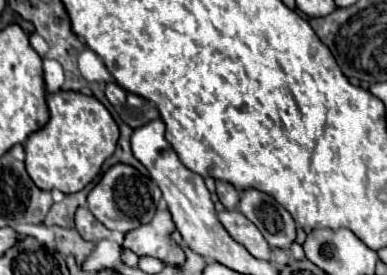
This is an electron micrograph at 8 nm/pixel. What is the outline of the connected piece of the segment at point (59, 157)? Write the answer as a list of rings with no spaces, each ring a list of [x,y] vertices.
[[[56,92],[46,96],[50,120],[44,128],[32,132],[24,142],[26,170],[42,190],[58,188],[64,194],[80,192],[98,174],[106,158],[112,156],[118,142],[118,124],[102,102],[80,92]]]

